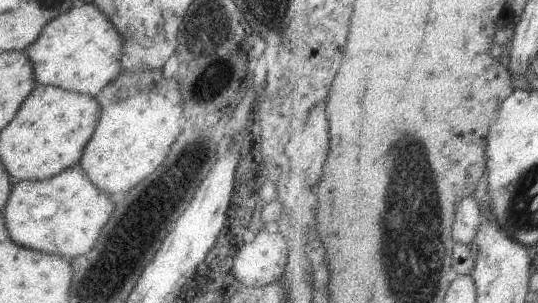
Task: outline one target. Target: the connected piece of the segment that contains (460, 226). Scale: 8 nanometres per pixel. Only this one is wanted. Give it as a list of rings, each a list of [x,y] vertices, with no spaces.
[[[465,197],[457,207],[453,238],[455,243],[468,245],[474,242],[481,226],[481,210],[475,197]]]

